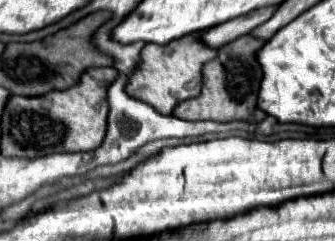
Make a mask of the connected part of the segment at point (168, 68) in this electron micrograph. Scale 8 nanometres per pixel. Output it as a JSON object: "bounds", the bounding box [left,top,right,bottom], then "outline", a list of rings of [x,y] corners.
{"bounds":[126,34,216,114],"outline":[[[188,34],[184,38],[178,38],[176,42],[168,42],[164,46],[146,44],[140,54],[138,66],[132,72],[132,78],[128,78],[126,90],[128,90],[128,94],[132,94],[132,98],[148,102],[160,114],[170,114],[178,102],[200,94],[202,66],[206,62],[210,62],[214,56],[216,56],[216,50],[204,46],[200,40],[194,38],[194,34]]]}

